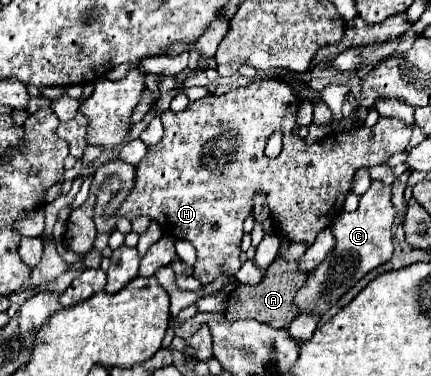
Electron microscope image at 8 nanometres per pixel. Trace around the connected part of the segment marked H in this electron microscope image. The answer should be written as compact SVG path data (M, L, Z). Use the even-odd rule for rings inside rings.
M264 78L254 80L242 88L234 88L220 96L212 94L202 100L196 100L182 112L166 110L162 114L164 136L158 144L148 148L146 156L136 166L134 188L130 190L115 216L106 219L102 216L98 218L100 222L96 222L94 218L95 226L100 224L100 228L112 228L113 232L120 217L136 218L146 214L148 218L156 218L164 234L188 240L196 248L194 278L202 284L210 284L220 274L236 274L240 270L242 222L252 210L252 198L256 190L264 190L268 208L272 212L274 228L286 234L292 242L312 244L316 240L316 234L328 228L332 220L342 212L344 198L352 188L354 172L362 166L382 164L392 154L404 152L412 136L412 126L404 126L400 124L400 120L380 118L372 128L352 128L348 132L329 135L321 142L306 146L304 139L290 134L296 124L298 104L298 96L286 82L278 78ZM276 130L284 132L282 152L276 158L268 158L264 154L264 148L268 138Z

